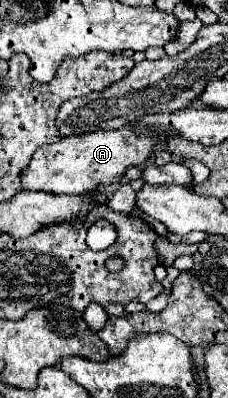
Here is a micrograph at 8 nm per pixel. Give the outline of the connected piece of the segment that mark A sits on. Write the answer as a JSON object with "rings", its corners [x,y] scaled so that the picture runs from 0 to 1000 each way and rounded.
{"rings":[[[434,327],[355,342],[294,342],[241,362],[162,372],[127,417],[92,432],[92,472],[215,487],[373,487],[452,462],[522,457],[557,417],[636,412],[689,367],[689,342],[575,342],[539,327]]]}

